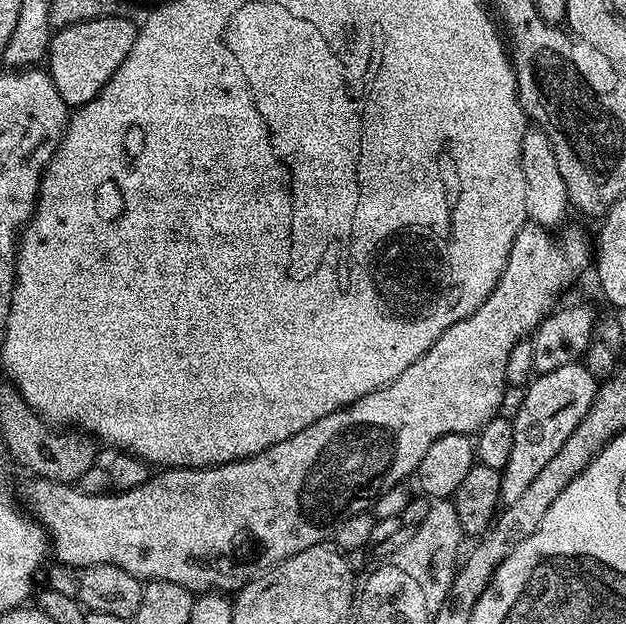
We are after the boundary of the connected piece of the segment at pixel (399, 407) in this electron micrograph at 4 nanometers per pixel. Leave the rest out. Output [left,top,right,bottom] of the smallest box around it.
[24,223,591,595]

